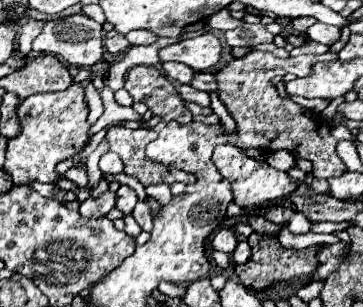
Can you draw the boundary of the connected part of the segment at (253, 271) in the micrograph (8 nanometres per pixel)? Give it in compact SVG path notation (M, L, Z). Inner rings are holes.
M256 233L250 235L250 247L256 247L252 251L252 259L248 259L248 263L244 263L244 265L234 267L238 279L250 289L262 291L276 281L288 281L292 277L306 277L308 273L312 273L316 269L318 247L308 247L302 251L288 251L288 249L280 247L276 237L266 237L266 235L256 235Z

